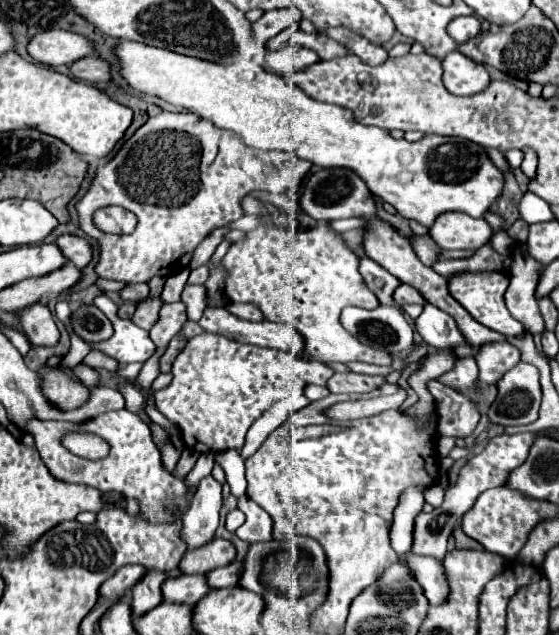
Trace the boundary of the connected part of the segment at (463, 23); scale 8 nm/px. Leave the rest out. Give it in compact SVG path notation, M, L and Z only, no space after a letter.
M465 16L465 18L455 18L453 22L449 22L447 26L447 34L457 42L463 44L469 38L473 38L477 32L481 30L479 20L475 16Z

